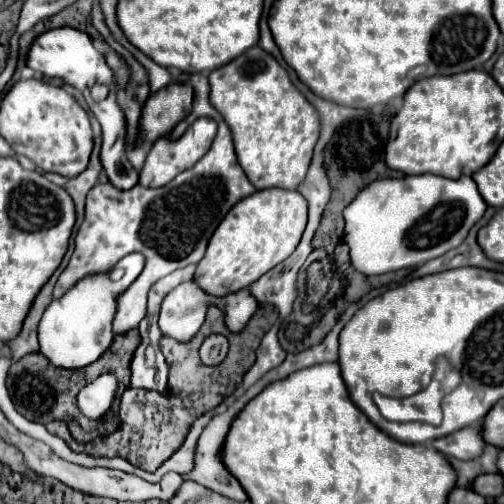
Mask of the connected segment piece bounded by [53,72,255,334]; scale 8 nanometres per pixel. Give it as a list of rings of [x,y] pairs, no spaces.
[[[179,74],[177,80],[191,82],[195,90],[193,112],[183,118],[175,128],[187,128],[187,122],[193,122],[201,116],[211,116],[217,120],[219,130],[209,148],[209,152],[189,170],[181,172],[175,180],[165,184],[163,188],[131,188],[119,190],[113,184],[97,184],[87,194],[85,222],[81,224],[75,238],[75,252],[69,260],[69,266],[61,272],[55,284],[55,298],[63,296],[71,284],[81,280],[87,274],[107,272],[111,270],[123,256],[131,252],[141,252],[145,256],[145,270],[139,278],[119,296],[119,310],[115,316],[115,334],[129,332],[139,326],[147,312],[147,294],[149,288],[163,276],[175,272],[177,268],[185,268],[187,264],[197,264],[207,248],[207,242],[225,214],[245,196],[255,192],[255,186],[249,184],[243,168],[237,162],[233,150],[231,130],[225,124],[223,116],[215,112],[209,102],[209,80],[207,74]]]

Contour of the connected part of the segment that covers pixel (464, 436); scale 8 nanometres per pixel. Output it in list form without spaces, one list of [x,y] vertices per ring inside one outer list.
[[[473,424],[473,426],[459,430],[459,432],[453,432],[451,436],[443,436],[439,440],[433,440],[433,446],[451,458],[473,460],[483,454],[485,440],[483,440],[481,426]]]

